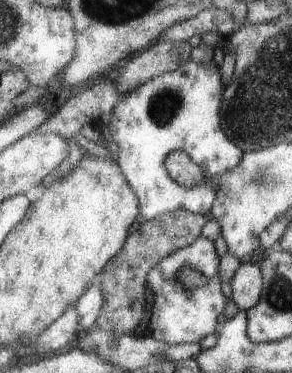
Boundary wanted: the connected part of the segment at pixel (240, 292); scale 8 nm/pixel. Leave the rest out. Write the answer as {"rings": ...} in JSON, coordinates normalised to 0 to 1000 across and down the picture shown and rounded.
{"rings":[[[842,694],[825,702],[788,753],[795,791],[788,804],[801,831],[815,839],[842,839],[870,828],[897,802],[901,737],[894,713],[856,708]]]}

